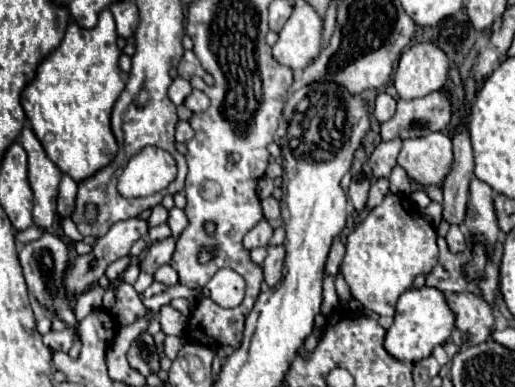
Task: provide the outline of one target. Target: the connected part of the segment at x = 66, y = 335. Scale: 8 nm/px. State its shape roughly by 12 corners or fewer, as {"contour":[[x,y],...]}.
{"contour":[[50,330],[42,340],[52,350],[68,352],[76,330]]}

